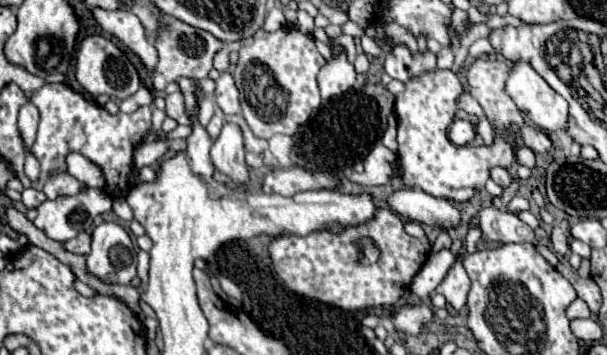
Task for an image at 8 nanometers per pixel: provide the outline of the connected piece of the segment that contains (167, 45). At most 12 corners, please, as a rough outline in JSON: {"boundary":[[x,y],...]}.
{"boundary":[[173,21],[155,39],[153,87],[205,79],[223,41]]}

